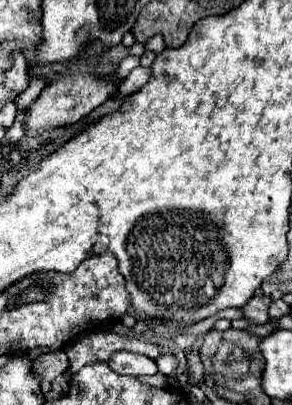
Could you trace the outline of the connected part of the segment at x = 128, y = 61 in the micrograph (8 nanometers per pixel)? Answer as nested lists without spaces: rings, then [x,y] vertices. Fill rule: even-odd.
[[[125,56],[123,60],[121,60],[121,64],[119,64],[119,68],[117,68],[117,76],[119,78],[125,78],[133,68],[137,68],[139,66],[139,58],[137,56]]]

